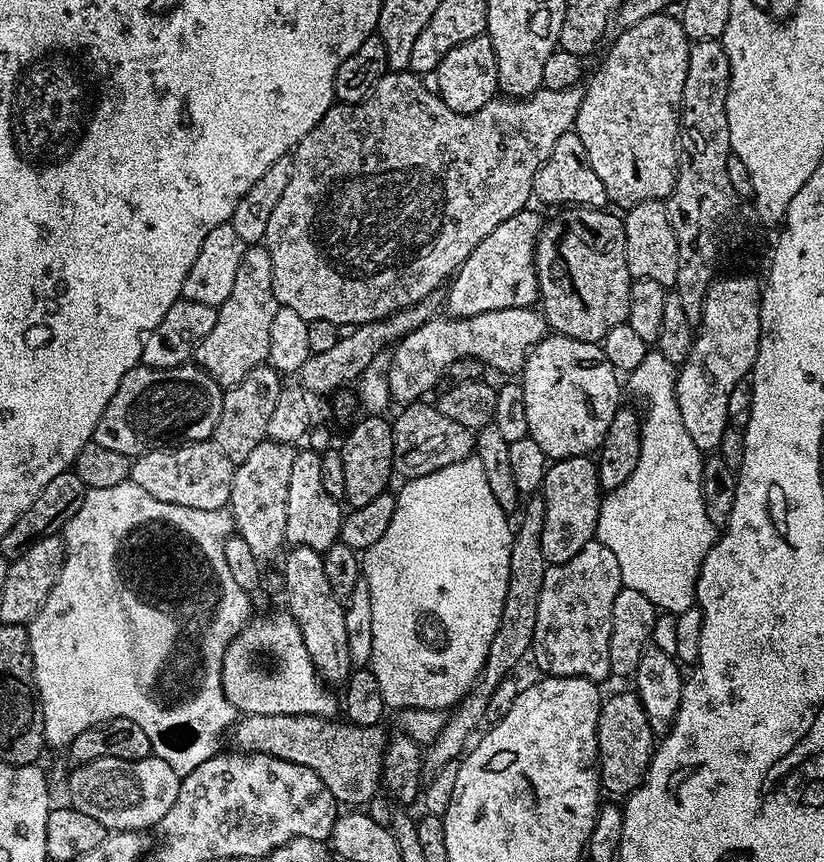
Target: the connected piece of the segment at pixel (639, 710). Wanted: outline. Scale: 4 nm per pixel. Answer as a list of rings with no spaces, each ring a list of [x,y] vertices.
[[[628,692],[622,693],[621,696],[612,696],[609,700],[607,697],[600,706],[600,717],[596,727],[596,760],[598,779],[605,793],[631,792],[643,779],[654,751],[653,725],[648,723],[648,716],[640,705],[639,696]]]

